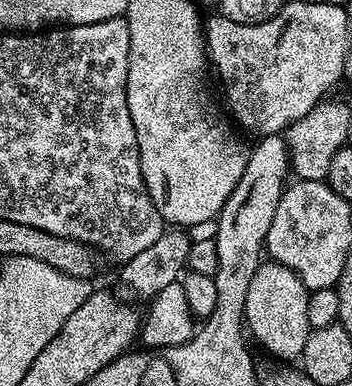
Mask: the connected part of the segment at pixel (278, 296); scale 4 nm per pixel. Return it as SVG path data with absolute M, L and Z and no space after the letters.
M264 261L259 265L255 275L252 276L252 283L249 284L247 303L244 310L244 325L250 333L271 353L279 357L279 362L294 363L299 360L304 351L304 343L308 343L308 335L311 328L308 323L308 299L310 293L304 287L304 283L288 267L278 262Z

